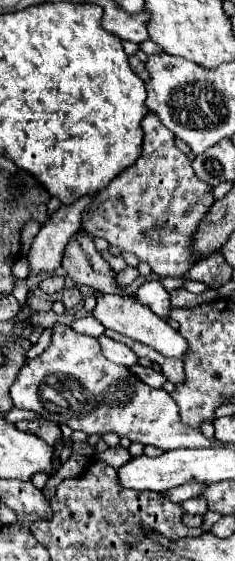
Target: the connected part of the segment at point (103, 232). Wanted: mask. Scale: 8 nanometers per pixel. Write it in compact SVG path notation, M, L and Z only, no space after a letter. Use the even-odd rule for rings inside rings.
M149 113L143 119L141 127L145 131L145 139L139 161L125 169L119 177L115 177L107 185L107 191L103 189L95 195L91 205L83 211L81 229L91 237L107 239L109 245L117 247L121 253L135 253L139 261L149 263L153 273L161 277L181 277L195 263L195 255L191 249L193 233L213 203L211 185L199 181L199 177L191 169L189 157L175 147L175 135L157 119L157 115Z

